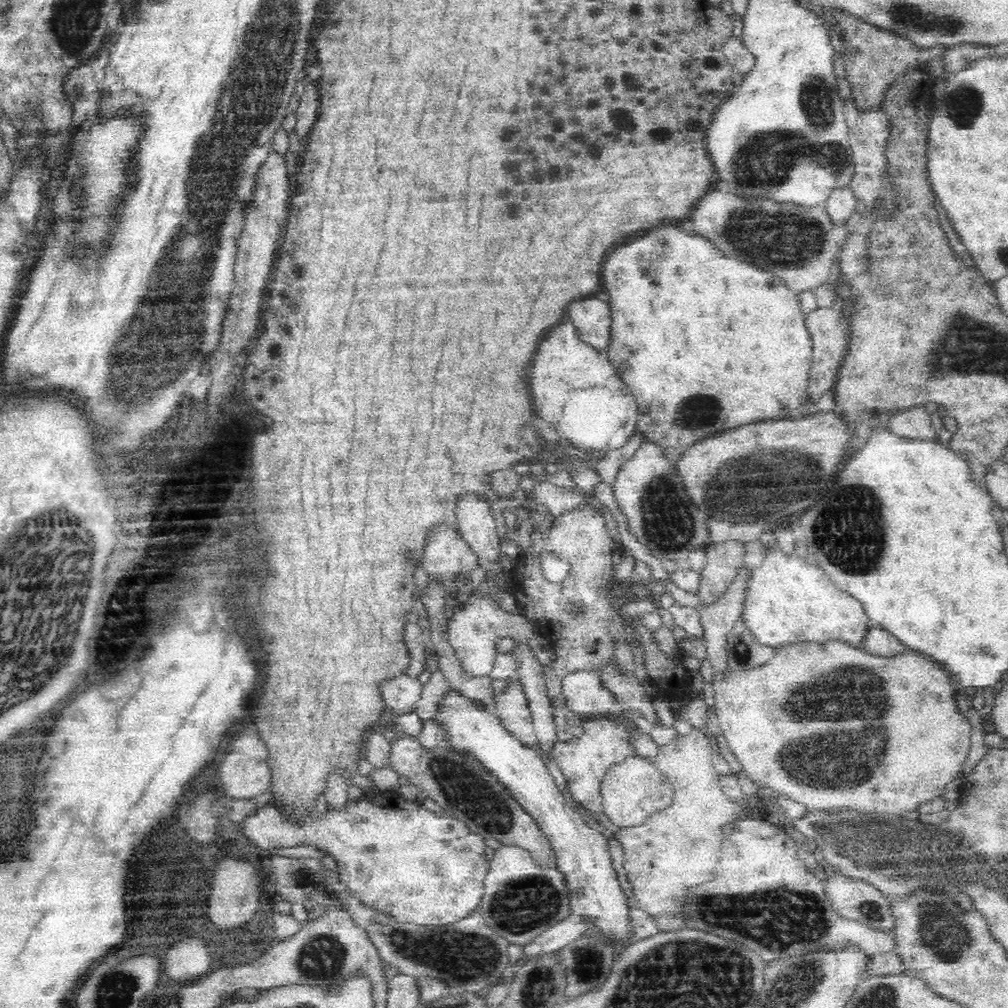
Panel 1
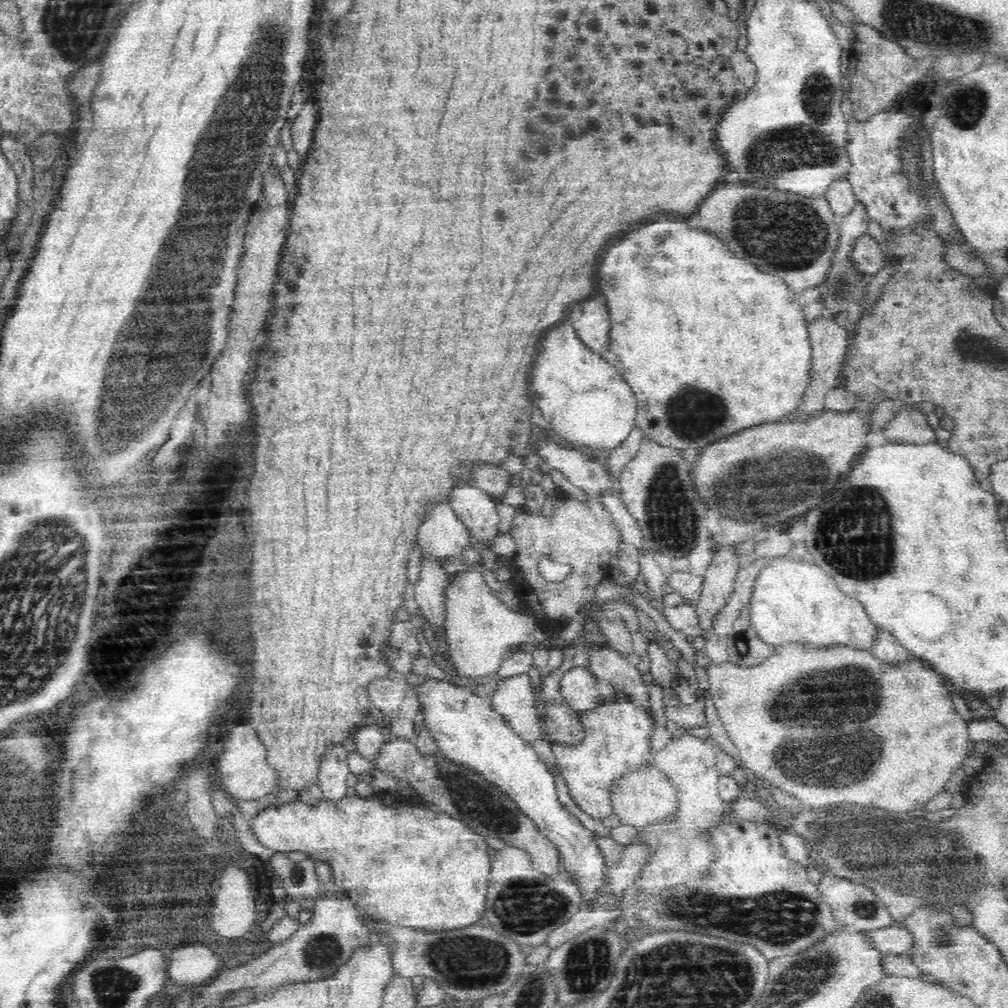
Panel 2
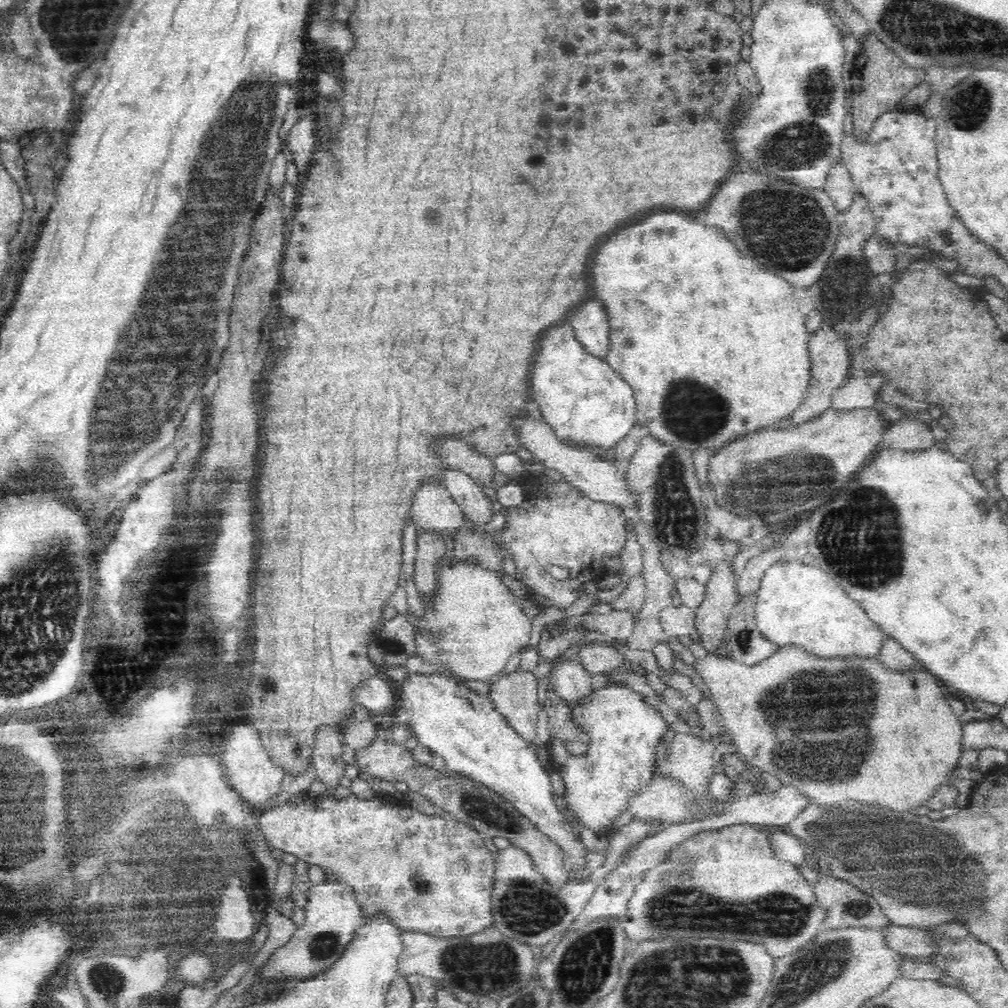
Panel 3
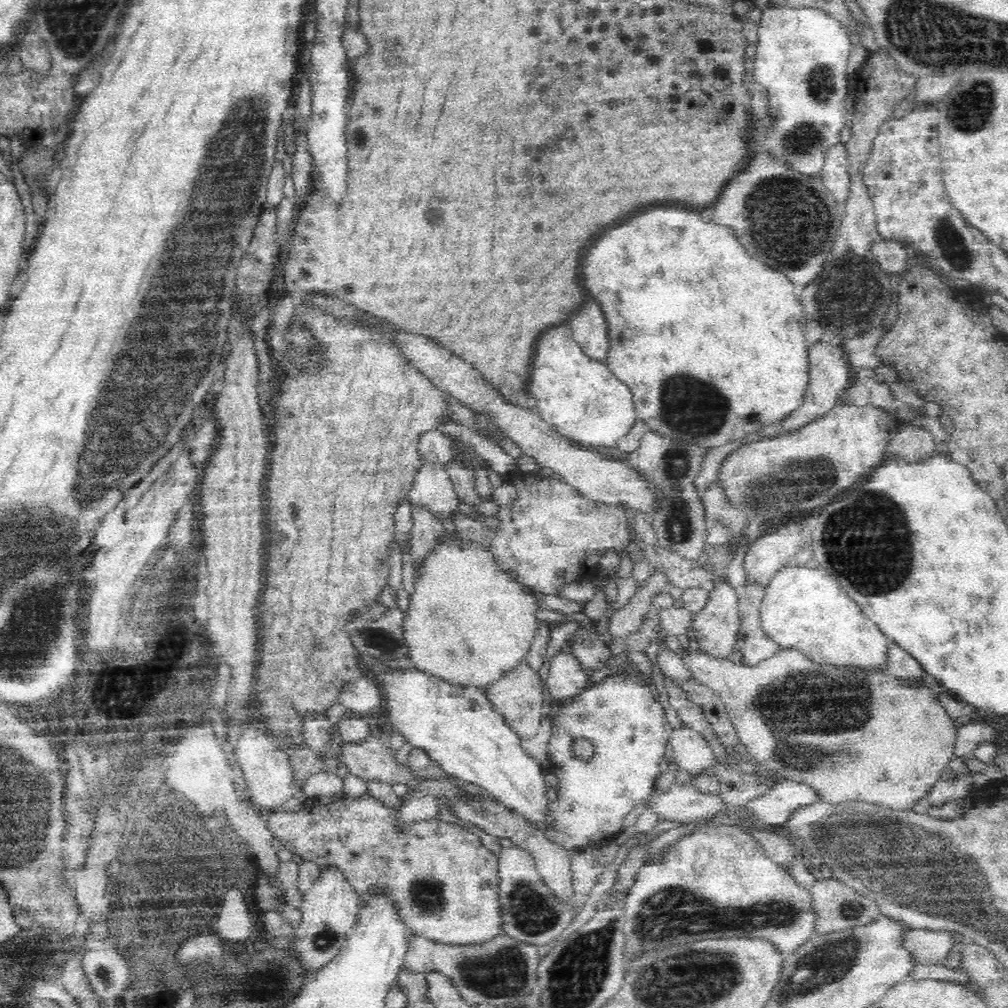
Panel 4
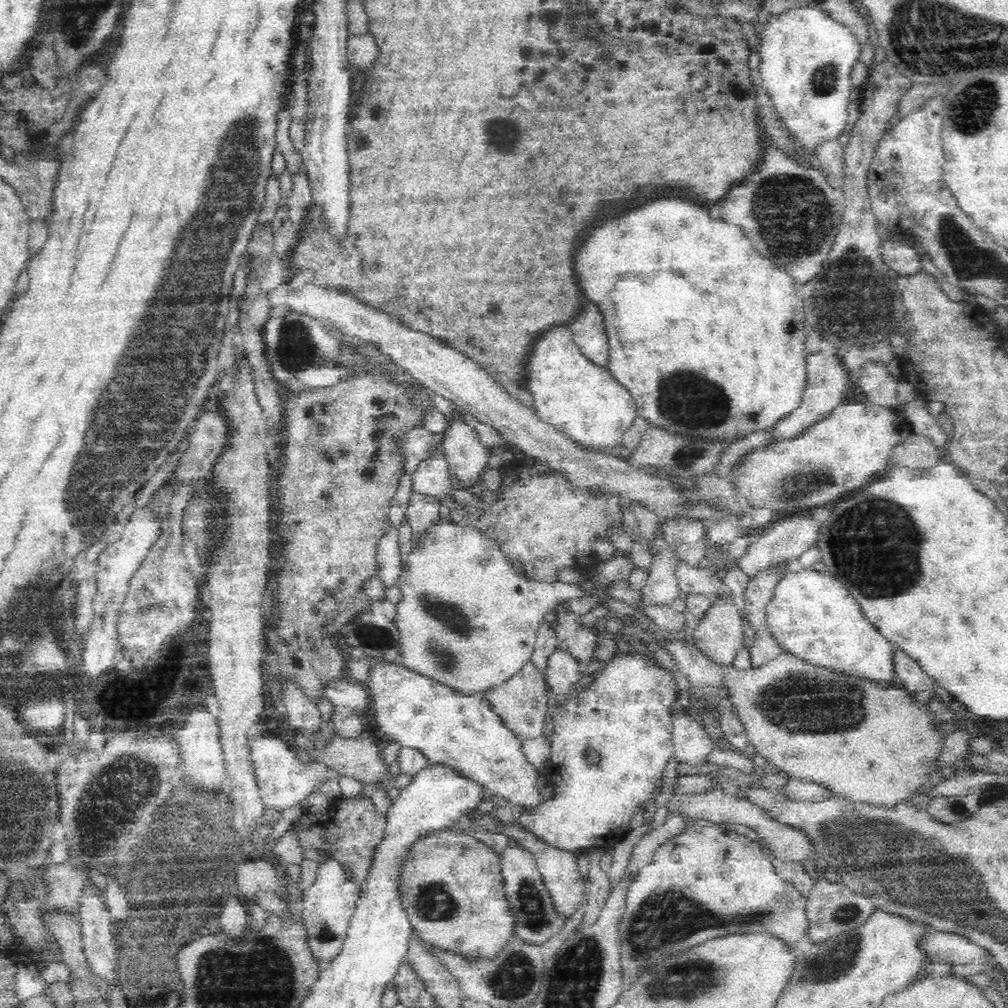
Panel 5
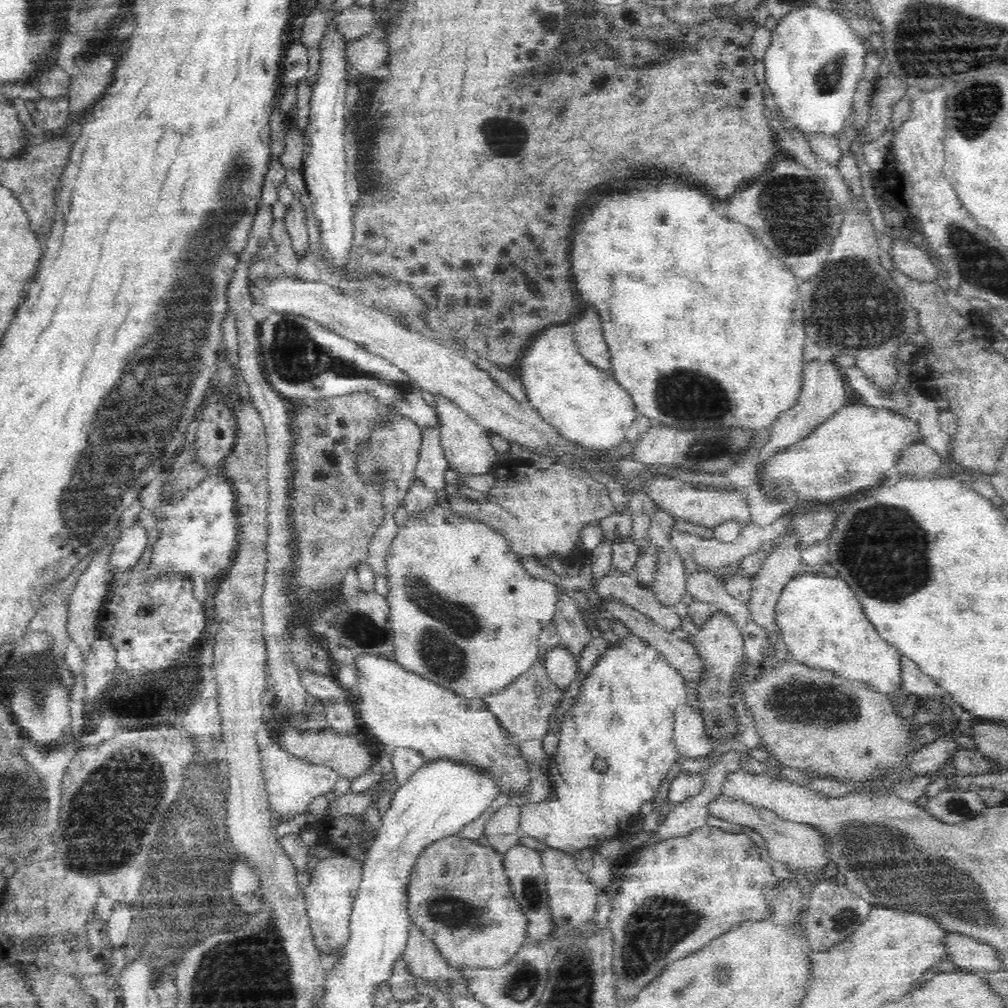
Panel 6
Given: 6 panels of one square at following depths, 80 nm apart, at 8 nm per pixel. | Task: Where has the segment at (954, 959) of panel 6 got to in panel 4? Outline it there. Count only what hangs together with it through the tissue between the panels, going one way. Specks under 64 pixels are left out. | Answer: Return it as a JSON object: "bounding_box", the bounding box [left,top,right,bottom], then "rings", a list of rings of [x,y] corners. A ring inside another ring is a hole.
{"bounding_box":[901,929,954,965],"rings":[[[902,929],[901,944],[913,963],[942,965],[954,947],[953,933],[948,930]]]}

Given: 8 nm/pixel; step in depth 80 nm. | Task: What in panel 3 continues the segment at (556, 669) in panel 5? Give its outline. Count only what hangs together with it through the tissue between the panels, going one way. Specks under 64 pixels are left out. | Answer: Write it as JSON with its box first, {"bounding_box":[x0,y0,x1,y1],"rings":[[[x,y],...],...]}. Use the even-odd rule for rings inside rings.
{"bounding_box":[548,658,593,707],"rings":[[[578,658],[558,659],[548,680],[554,683],[554,691],[566,700],[569,707],[576,707],[593,692],[592,676]]]}

